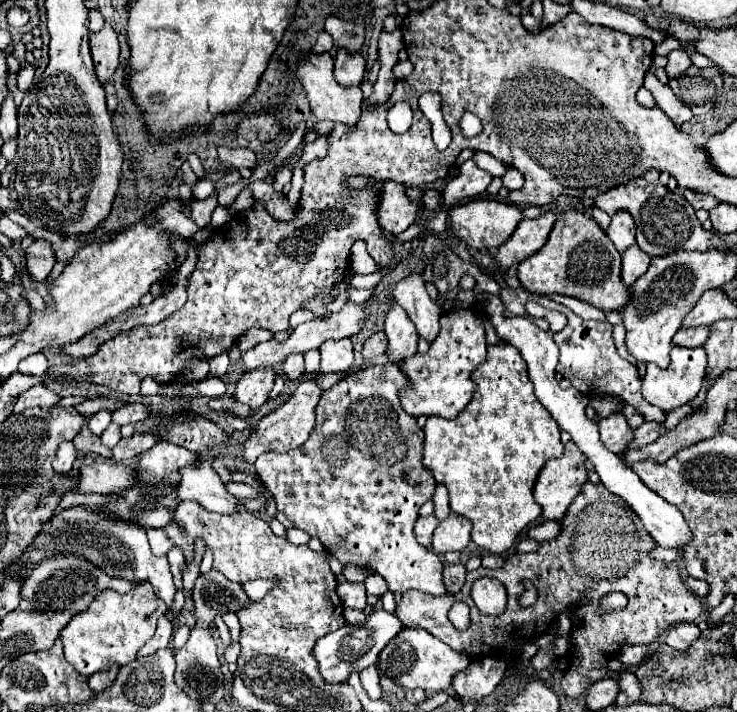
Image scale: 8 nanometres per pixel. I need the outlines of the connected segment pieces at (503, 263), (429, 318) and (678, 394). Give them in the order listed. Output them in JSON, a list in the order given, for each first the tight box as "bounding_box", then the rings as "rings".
[{"bounding_box":[495,210,557,270],"rings":[[[553,210],[541,214],[539,218],[533,218],[533,220],[523,218],[519,222],[517,230],[513,232],[513,236],[505,244],[501,244],[499,252],[495,254],[499,268],[507,270],[507,268],[523,262],[537,250],[541,250],[549,238],[549,232],[553,230],[555,222],[557,222],[557,214]]]},{"bounding_box":[393,272,441,344],"rings":[[[417,272],[409,274],[405,280],[401,280],[395,286],[393,294],[395,294],[397,304],[413,320],[419,338],[423,338],[431,344],[439,334],[441,308],[437,306],[437,302],[433,302],[429,298],[421,274],[417,274]]]},{"bounding_box":[643,346,705,412],"rings":[[[673,346],[669,368],[663,370],[659,366],[647,366],[647,374],[643,376],[643,396],[647,402],[669,412],[673,408],[679,408],[683,404],[691,402],[697,396],[703,376],[705,376],[705,350]]]}]

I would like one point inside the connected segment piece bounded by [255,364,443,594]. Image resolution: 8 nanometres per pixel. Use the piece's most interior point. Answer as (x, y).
(357, 483)

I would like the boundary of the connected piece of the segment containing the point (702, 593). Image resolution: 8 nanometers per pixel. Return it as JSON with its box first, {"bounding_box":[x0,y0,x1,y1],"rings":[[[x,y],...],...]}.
{"bounding_box":[685,576,709,598],"rings":[[[687,576],[685,584],[687,584],[687,586],[689,586],[689,590],[691,590],[695,596],[699,596],[699,598],[705,598],[705,596],[709,594],[709,586],[707,586],[703,580],[697,580],[697,578]]]}

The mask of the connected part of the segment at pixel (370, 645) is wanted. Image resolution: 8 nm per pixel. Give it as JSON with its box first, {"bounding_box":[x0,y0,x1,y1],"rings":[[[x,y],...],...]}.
{"bounding_box":[313,608,405,684],"rings":[[[375,608],[375,610],[365,618],[365,622],[361,622],[361,624],[345,624],[343,628],[325,634],[323,638],[317,640],[317,646],[315,646],[315,652],[313,652],[313,654],[317,656],[321,674],[325,676],[325,680],[329,680],[329,682],[333,684],[333,682],[347,680],[351,672],[361,672],[361,670],[365,670],[367,666],[375,664],[377,654],[379,654],[379,652],[387,646],[387,642],[389,642],[391,638],[395,638],[403,628],[405,628],[405,626],[403,626],[403,622],[397,618],[395,612],[387,612],[387,610],[383,610],[383,608]]]}

